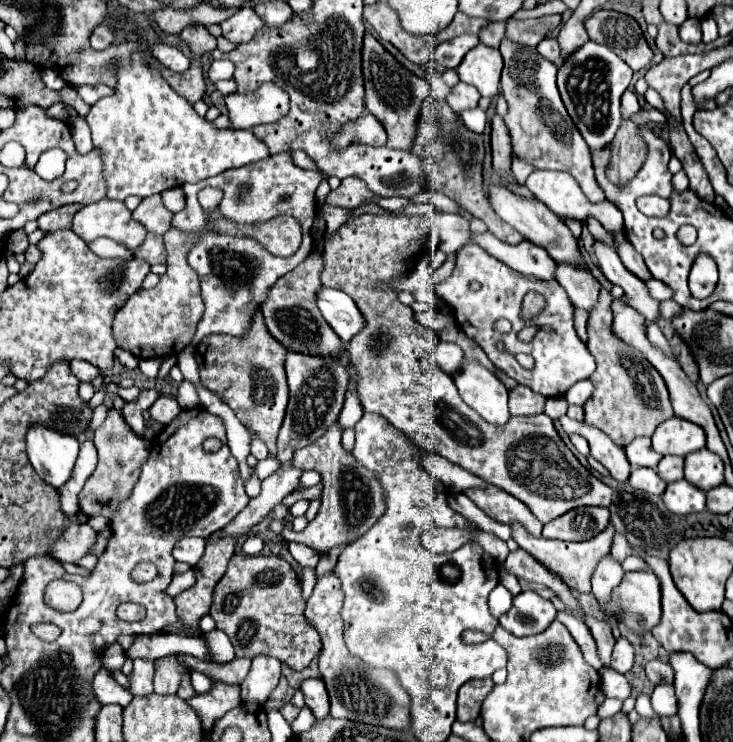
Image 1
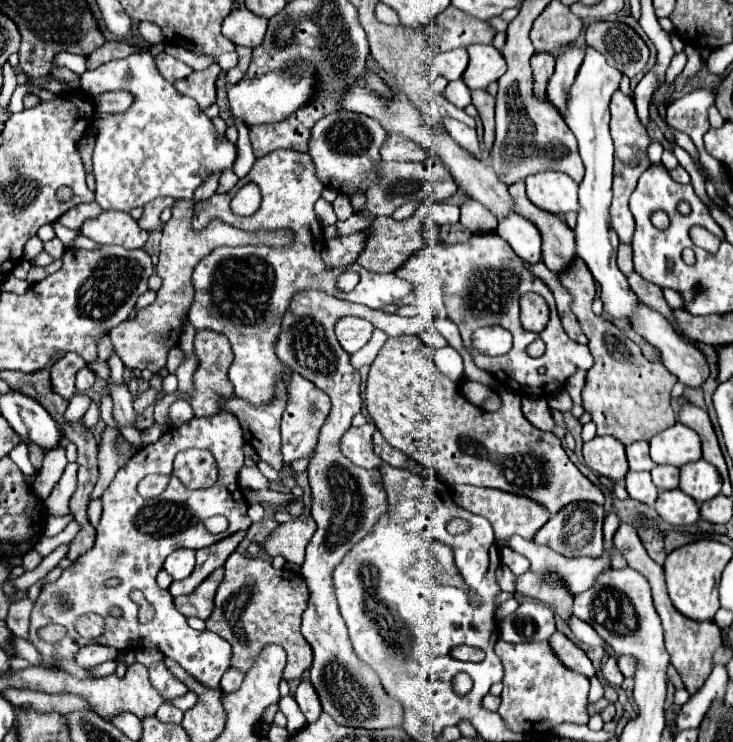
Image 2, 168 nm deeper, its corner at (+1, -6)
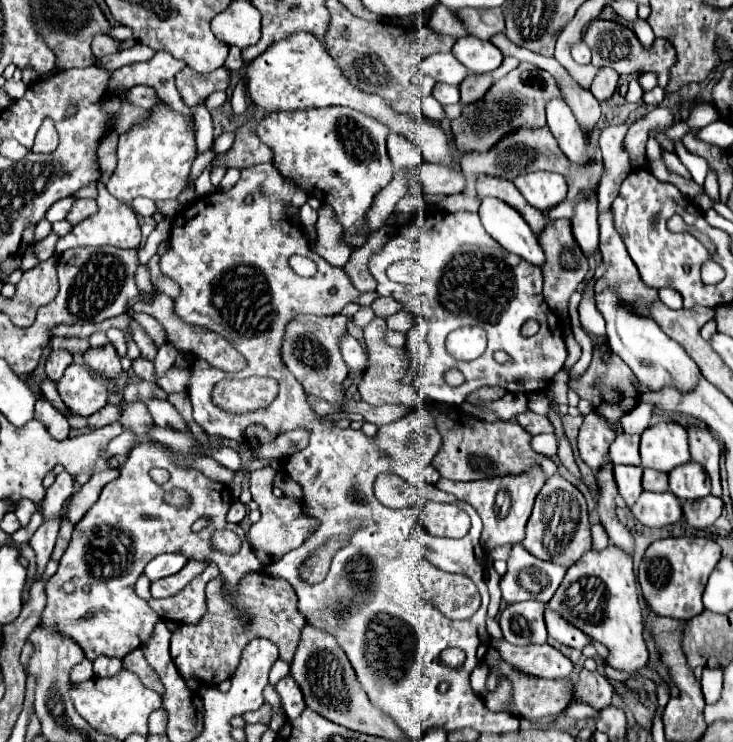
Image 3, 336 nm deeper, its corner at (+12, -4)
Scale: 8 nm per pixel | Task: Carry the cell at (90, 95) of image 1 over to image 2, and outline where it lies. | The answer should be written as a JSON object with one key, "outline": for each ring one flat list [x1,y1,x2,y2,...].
{"outline":[[103,92,93,96,93,104,97,108,97,112,107,112,107,114,115,114,115,112,123,112,131,106,133,98,127,92]]}

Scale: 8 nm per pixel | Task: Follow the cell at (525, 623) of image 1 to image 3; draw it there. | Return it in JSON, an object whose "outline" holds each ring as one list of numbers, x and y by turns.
{"outline":[[536,600,510,604,500,614,500,628,504,640,510,644,542,644,546,642,546,624,544,624,544,604]]}

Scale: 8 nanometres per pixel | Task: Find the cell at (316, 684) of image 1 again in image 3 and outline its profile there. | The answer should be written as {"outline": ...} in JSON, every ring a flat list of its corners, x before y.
{"outline":[[292,676,282,678,278,682,278,686,276,686,276,692,282,698,282,704,284,704,284,710,286,710,288,718,296,718,296,716,300,716,304,712,304,708,306,708,304,696,302,696,300,686,294,682]]}

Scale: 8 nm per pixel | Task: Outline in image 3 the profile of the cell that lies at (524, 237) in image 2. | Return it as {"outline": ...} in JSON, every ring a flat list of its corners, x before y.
{"outline":[[484,198,480,204,480,218,488,234,504,250,518,254,520,258,524,258,534,266,544,264,544,252,536,236,532,236,528,224,514,208,510,208,502,200]]}

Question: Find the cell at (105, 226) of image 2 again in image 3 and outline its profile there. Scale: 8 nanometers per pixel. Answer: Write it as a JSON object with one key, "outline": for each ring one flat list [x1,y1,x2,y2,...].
{"outline":[[100,179,97,180,96,186,98,189,98,198,96,198,98,212,88,216,80,224,76,224,70,234,60,238,58,244,56,244,54,255,60,255,64,250,78,248,78,246,104,246,104,244,112,244,116,248,138,248,142,234,140,234,140,226,138,226,134,210,130,206,120,204,118,200,114,200,114,196,110,196,110,192,106,192,106,187]]}

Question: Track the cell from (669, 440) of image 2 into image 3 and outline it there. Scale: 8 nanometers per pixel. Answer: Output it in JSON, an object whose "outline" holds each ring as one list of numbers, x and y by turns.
{"outline":[[658,422,644,430,640,440,640,456,644,468,670,472,690,460,688,434,678,422]]}

